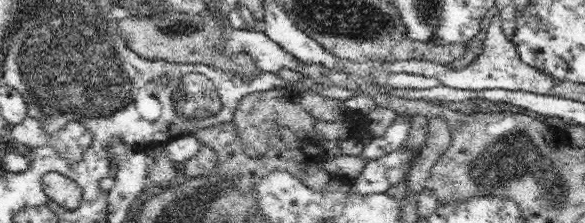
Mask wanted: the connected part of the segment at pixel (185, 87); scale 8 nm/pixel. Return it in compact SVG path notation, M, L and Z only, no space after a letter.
M190 73L180 79L178 88L172 93L175 112L183 119L201 121L216 115L221 109L221 97L213 81L201 73Z

